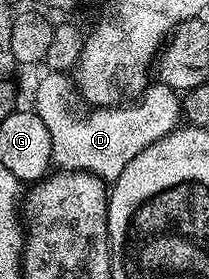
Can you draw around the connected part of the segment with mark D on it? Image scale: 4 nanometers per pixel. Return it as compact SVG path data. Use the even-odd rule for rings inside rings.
M50 72L44 73L44 75L35 88L31 106L40 121L47 126L48 134L51 136L53 159L57 156L57 144L61 144L61 160L54 165L62 171L90 172L107 182L112 182L117 179L136 154L141 153L147 146L153 145L160 137L166 136L178 127L183 114L180 95L166 84L155 82L145 89L138 102L101 106L92 109L89 116L77 116L70 108L71 94L75 90L68 75L66 73Z

